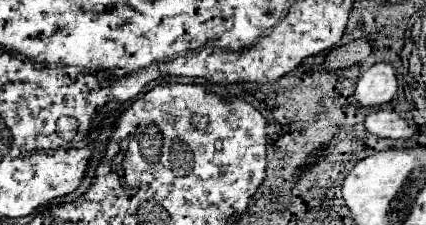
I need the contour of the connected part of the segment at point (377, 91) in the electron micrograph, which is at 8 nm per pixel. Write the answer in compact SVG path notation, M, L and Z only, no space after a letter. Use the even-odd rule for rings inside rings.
M375 63L357 79L355 97L359 105L383 105L397 93L397 77L389 63Z

